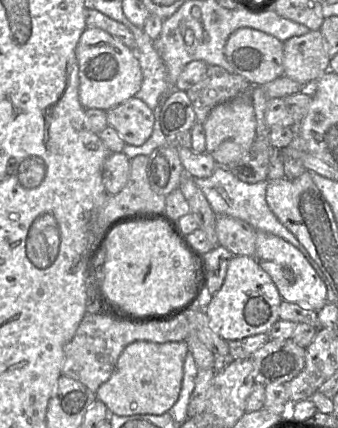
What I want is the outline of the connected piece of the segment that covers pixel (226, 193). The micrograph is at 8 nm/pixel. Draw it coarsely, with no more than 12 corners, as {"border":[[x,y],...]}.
{"border":[[228,168],[194,178],[216,215],[280,237],[320,270],[266,201],[268,180],[249,184]]}

